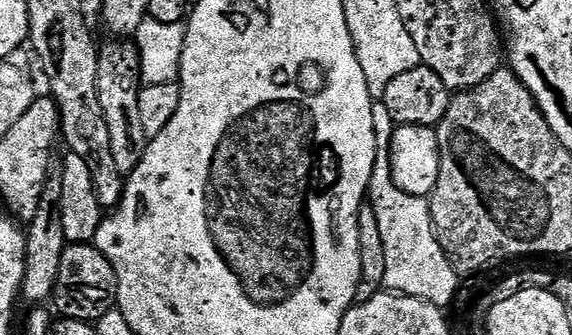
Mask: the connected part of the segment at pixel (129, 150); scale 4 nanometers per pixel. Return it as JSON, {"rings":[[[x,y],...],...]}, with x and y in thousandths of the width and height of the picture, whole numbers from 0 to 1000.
{"rings":[[[194,122],[173,140],[173,203],[170,206],[170,266],[177,278],[177,319],[184,325],[184,361],[191,361],[191,409],[198,421],[198,481],[205,481],[205,504],[217,528],[231,522],[240,493],[253,469],[260,409],[253,397],[253,370],[247,361],[247,301],[243,278],[252,257],[247,212],[243,143],[229,122]]]}

